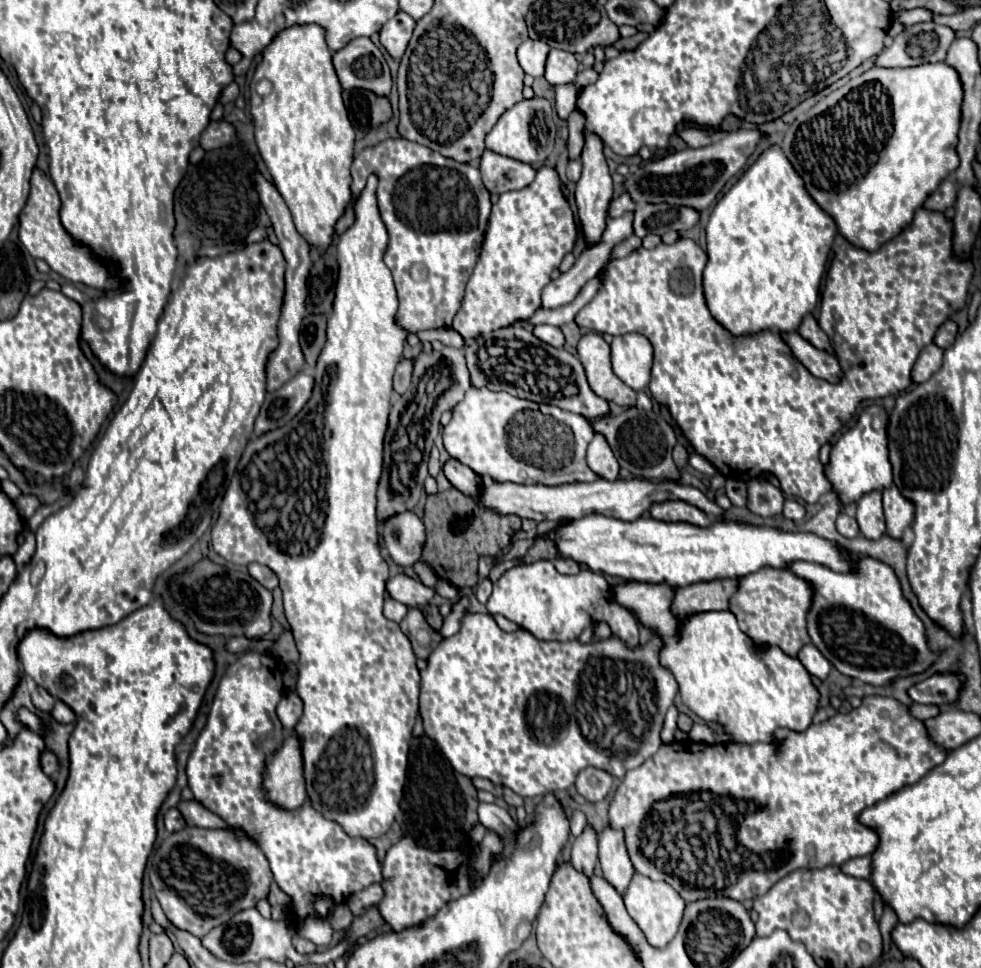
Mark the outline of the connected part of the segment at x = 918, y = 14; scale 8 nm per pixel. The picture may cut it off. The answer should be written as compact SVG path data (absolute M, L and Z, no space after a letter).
M922 8L900 12L900 16L898 16L898 22L902 22L904 26L912 26L916 22L928 22L928 20L932 20L932 12L922 10Z

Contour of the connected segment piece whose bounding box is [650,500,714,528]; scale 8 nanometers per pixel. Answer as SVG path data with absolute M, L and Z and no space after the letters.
M674 500L674 502L662 502L662 504L652 504L650 508L652 518L656 520L668 520L668 522L688 522L688 524L696 524L700 528L708 528L708 524L712 524L714 520L704 514L702 510L682 502L682 500Z

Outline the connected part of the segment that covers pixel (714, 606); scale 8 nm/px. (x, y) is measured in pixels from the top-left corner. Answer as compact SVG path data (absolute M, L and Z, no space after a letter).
M736 578L688 584L688 586L676 590L672 608L680 618L694 614L694 612L728 610L730 598L736 592L738 592L738 580Z

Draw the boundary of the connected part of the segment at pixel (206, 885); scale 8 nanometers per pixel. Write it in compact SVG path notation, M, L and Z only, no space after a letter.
M186 826L170 834L152 854L148 876L168 920L198 938L226 924L234 914L256 908L260 900L268 898L274 882L268 858L242 828L204 830Z

